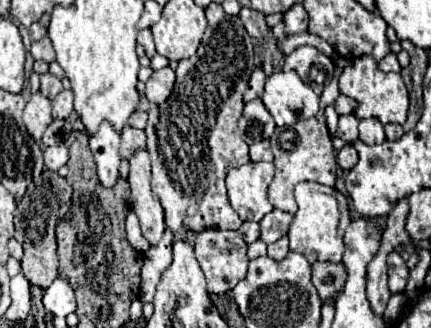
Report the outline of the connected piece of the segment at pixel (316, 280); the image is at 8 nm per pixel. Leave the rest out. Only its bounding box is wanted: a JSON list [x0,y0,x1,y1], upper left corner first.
[311,262,345,304]

